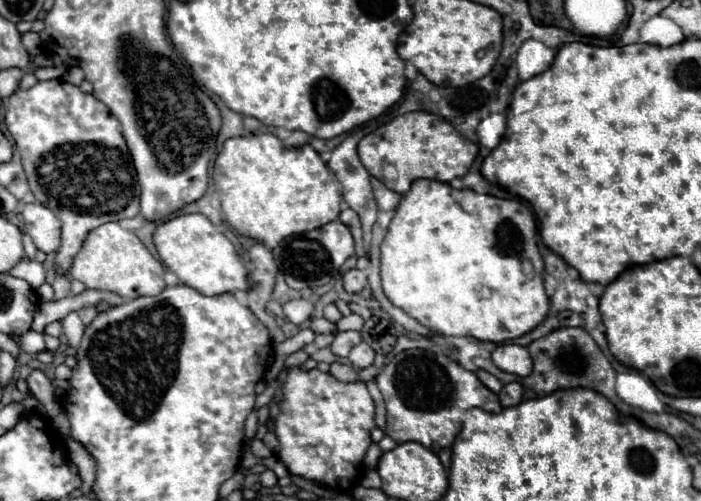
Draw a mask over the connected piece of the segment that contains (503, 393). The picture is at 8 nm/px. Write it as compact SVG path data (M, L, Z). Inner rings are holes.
M512 382L512 384L506 384L502 390L500 390L500 404L506 408L506 406L516 406L522 402L522 386L518 382Z

